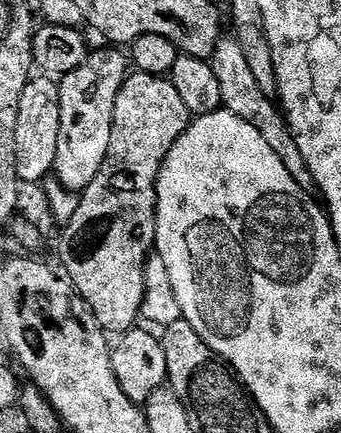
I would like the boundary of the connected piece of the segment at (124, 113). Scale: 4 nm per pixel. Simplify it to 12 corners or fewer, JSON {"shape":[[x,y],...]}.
{"shape":[[131,73],[61,269],[111,335],[139,321],[160,168],[191,121]]}

